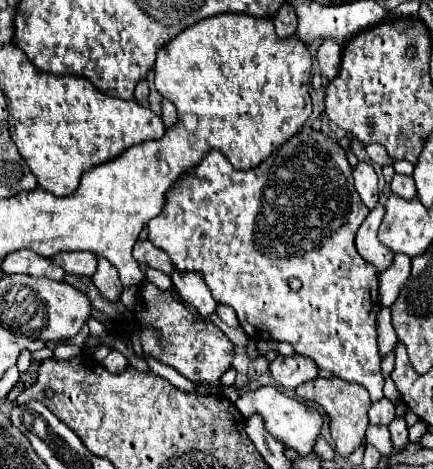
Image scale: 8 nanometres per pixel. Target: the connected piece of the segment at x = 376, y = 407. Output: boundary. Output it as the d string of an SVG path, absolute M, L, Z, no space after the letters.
M382 398L376 404L372 404L368 416L370 416L372 426L386 426L394 418L394 404L388 398Z

